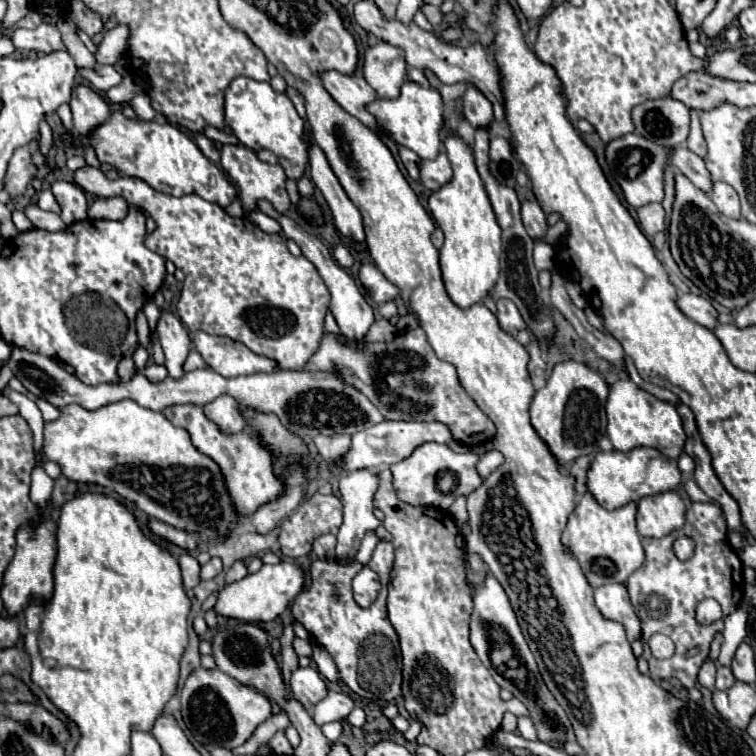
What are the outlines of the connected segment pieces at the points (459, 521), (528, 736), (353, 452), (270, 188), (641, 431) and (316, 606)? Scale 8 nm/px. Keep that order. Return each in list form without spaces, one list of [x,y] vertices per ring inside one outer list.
[[[459,496],[455,502],[453,502],[453,506],[449,508],[449,514],[453,516],[453,520],[455,520],[455,524],[459,526],[459,530],[463,528],[463,524],[467,522],[467,508],[465,508],[465,496]]]
[[[525,716],[519,718],[519,732],[525,740],[537,740],[537,728],[531,718],[525,718]]]
[[[383,420],[381,424],[375,424],[367,430],[361,430],[353,436],[351,450],[345,454],[343,468],[345,470],[359,470],[359,468],[379,468],[379,466],[389,466],[395,462],[405,460],[417,446],[423,442],[443,442],[451,444],[455,438],[447,426],[441,422],[391,422]]]
[[[223,146],[221,148],[221,166],[225,168],[225,172],[239,184],[241,188],[241,202],[243,202],[243,210],[251,210],[251,204],[257,202],[257,198],[267,198],[273,202],[273,206],[285,214],[287,206],[291,206],[291,200],[287,196],[285,190],[285,170],[279,164],[265,164],[257,158],[257,154],[249,148],[239,148],[239,156],[237,156],[237,146]]]
[[[631,379],[619,380],[609,388],[607,398],[607,436],[613,442],[615,450],[629,452],[637,446],[649,446],[665,454],[667,458],[677,460],[685,446],[685,430],[681,424],[681,418],[673,406],[669,406],[663,400],[657,400],[649,392],[637,388]]]
[[[381,540],[367,562],[371,570],[375,570],[381,578],[381,592],[377,600],[367,608],[359,608],[351,596],[351,580],[363,568],[357,560],[349,564],[327,562],[327,560],[311,560],[309,564],[309,586],[305,586],[293,600],[291,614],[297,622],[301,622],[315,640],[333,656],[341,680],[359,696],[369,700],[395,700],[401,696],[401,674],[403,674],[403,656],[399,650],[399,636],[391,622],[387,622],[387,582],[391,574],[391,566],[395,562],[395,548],[391,542]]]

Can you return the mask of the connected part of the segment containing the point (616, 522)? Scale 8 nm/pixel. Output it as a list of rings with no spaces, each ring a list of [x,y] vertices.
[[[587,492],[575,506],[573,514],[569,516],[561,542],[565,550],[579,562],[587,582],[591,582],[593,588],[605,584],[623,584],[637,568],[641,568],[645,554],[643,554],[641,538],[635,528],[635,510],[637,510],[635,504],[629,502],[609,512],[601,508],[595,502],[595,498]]]

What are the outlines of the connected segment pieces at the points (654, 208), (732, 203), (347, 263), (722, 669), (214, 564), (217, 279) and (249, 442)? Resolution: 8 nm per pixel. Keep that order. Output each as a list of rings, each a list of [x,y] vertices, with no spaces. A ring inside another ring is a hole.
[[[647,204],[647,206],[641,206],[637,210],[637,218],[639,218],[639,226],[643,230],[645,236],[653,236],[661,230],[665,230],[665,212],[663,212],[663,206],[661,204]]]
[[[715,182],[709,196],[711,196],[711,200],[715,202],[715,206],[725,216],[729,216],[729,218],[741,218],[739,196],[735,194],[735,190],[731,190],[731,186],[727,186],[725,182]]]
[[[339,244],[339,246],[333,248],[333,258],[335,258],[337,264],[343,266],[343,268],[351,268],[351,266],[355,264],[355,258],[351,256],[351,252],[349,252],[343,244]]]
[[[717,666],[717,688],[719,690],[727,690],[727,688],[731,688],[735,684],[735,676],[733,676],[733,672],[727,668],[727,666]]]
[[[211,558],[205,566],[201,566],[201,580],[213,580],[223,570],[221,558]]]
[[[85,166],[75,170],[75,184],[99,198],[121,196],[129,206],[139,206],[139,210],[149,212],[157,228],[151,236],[147,236],[145,246],[169,258],[185,272],[177,312],[191,332],[203,330],[207,334],[227,336],[243,342],[249,350],[271,358],[279,370],[303,370],[311,354],[319,350],[319,342],[325,334],[325,312],[331,296],[315,266],[311,266],[311,262],[307,262],[303,256],[293,256],[287,250],[285,240],[281,240],[281,234],[265,234],[247,218],[231,218],[219,204],[207,202],[197,194],[175,198],[157,192],[141,178],[121,176],[117,180],[109,180],[99,168]]]
[[[193,404],[169,406],[163,410],[163,414],[175,426],[185,428],[191,434],[191,440],[197,446],[197,450],[201,450],[203,454],[207,454],[209,458],[213,458],[221,466],[225,480],[227,480],[227,488],[229,488],[231,498],[233,498],[233,504],[243,516],[249,516],[261,504],[271,502],[281,494],[283,482],[275,478],[273,468],[271,468],[273,454],[259,444],[259,440],[251,434],[249,428],[245,428],[243,432],[237,432],[237,434],[223,434],[211,420],[205,418],[203,410],[199,406],[193,406]]]

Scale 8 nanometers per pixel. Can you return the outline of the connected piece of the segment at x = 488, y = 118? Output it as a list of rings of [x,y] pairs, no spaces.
[[[467,86],[467,90],[465,90],[463,114],[471,122],[473,128],[489,126],[493,122],[491,102],[487,102],[487,98],[483,98],[483,94],[479,94],[479,90],[475,90],[475,86]]]

